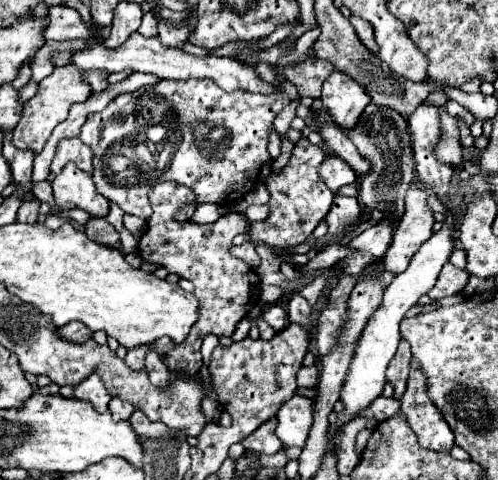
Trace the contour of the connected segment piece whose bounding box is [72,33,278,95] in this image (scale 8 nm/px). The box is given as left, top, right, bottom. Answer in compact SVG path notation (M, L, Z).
M138 33L130 35L130 39L116 49L106 49L104 45L94 45L92 49L84 49L74 53L72 57L72 65L76 65L78 69L104 69L108 73L114 71L122 71L122 69L132 69L132 71L144 71L144 73L154 73L160 79L190 79L190 77L198 77L198 79L214 79L214 83L218 83L218 87L222 87L224 91L236 91L236 89L244 89L250 93L278 93L278 87L260 79L258 73L254 71L254 67L238 63L236 59L230 57L214 57L214 55L206 55L206 57L196 57L196 55L188 55L182 51L174 51L168 49L160 43L158 37L154 39L146 39Z

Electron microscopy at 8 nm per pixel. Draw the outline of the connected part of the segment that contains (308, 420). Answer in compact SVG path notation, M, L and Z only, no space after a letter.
M294 395L282 405L276 415L276 435L280 437L284 447L302 447L302 443L306 443L306 435L314 423L312 409L314 403L302 395Z

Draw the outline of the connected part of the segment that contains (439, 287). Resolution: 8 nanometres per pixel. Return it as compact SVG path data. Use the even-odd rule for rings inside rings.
M450 261L442 267L440 271L440 277L436 281L436 285L428 291L428 297L430 299L442 299L442 297L448 297L448 295L456 295L460 293L466 283L468 283L468 273L462 271L462 269L456 269Z

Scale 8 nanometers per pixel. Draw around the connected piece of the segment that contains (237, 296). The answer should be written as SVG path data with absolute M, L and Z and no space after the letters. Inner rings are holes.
M166 181L154 185L150 189L150 203L154 213L148 219L148 227L140 237L138 245L138 255L144 261L162 265L168 269L168 273L178 273L180 277L196 285L196 297L200 301L200 319L190 329L184 343L176 345L170 343L170 339L162 337L150 345L150 349L160 355L160 359L166 363L170 373L176 377L196 377L202 367L202 355L200 355L202 339L206 335L230 337L238 321L246 317L250 309L260 301L260 291L262 291L262 283L254 273L254 269L230 255L230 247L234 245L232 239L240 233L246 233L248 227L246 217L240 213L226 213L210 225L198 225L192 221L182 221L182 223L174 221L172 215L186 203L192 203L192 199L194 199L192 191L178 183ZM206 229L212 231L210 237L204 237Z

